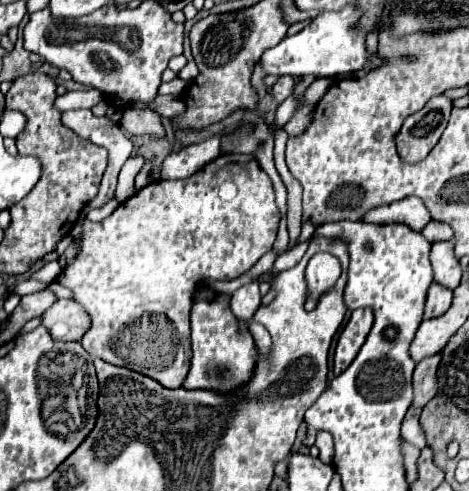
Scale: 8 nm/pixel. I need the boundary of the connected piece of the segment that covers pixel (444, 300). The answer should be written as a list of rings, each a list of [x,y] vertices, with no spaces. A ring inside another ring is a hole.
[[[433,281],[429,287],[427,303],[425,303],[425,319],[443,315],[449,309],[451,299],[453,299],[453,291],[449,291],[447,287],[437,285],[437,281]]]

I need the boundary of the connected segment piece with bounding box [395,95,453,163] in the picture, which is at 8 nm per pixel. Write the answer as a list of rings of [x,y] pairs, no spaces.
[[[445,95],[431,97],[427,105],[409,115],[395,135],[397,153],[407,163],[417,163],[429,155],[449,123],[453,101]]]

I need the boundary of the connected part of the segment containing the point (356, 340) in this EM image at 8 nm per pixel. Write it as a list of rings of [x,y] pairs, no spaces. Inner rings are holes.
[[[355,309],[351,313],[349,323],[345,325],[345,329],[339,335],[337,341],[337,349],[335,349],[335,359],[333,359],[333,371],[335,375],[341,375],[357,357],[359,349],[365,343],[365,337],[369,335],[373,325],[373,311],[371,309]]]

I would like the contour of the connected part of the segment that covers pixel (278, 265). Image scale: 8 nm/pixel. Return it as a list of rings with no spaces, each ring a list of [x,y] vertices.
[[[305,241],[305,243],[299,243],[295,249],[281,253],[281,255],[277,257],[275,265],[273,265],[273,271],[275,271],[275,273],[279,273],[279,271],[285,271],[285,269],[291,269],[291,267],[295,267],[295,265],[301,261],[301,257],[305,255],[307,247],[309,247],[309,241]]]

